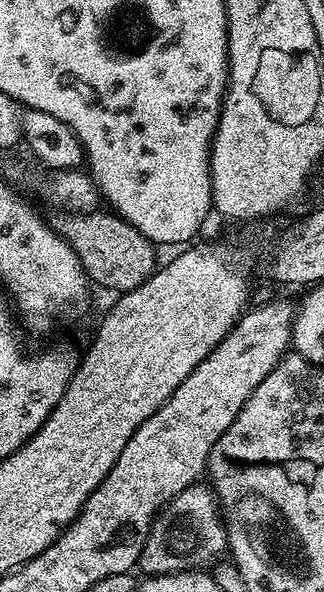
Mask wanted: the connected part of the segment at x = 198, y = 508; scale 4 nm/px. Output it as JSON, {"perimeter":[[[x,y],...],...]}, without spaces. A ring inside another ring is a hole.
{"perimeter":[[[198,482],[189,488],[184,488],[177,496],[166,500],[154,516],[153,524],[143,542],[139,568],[149,576],[191,572],[194,571],[195,565],[204,565],[201,564],[204,560],[220,561],[226,552],[225,525],[221,522],[221,513],[216,499],[204,483]]]}

